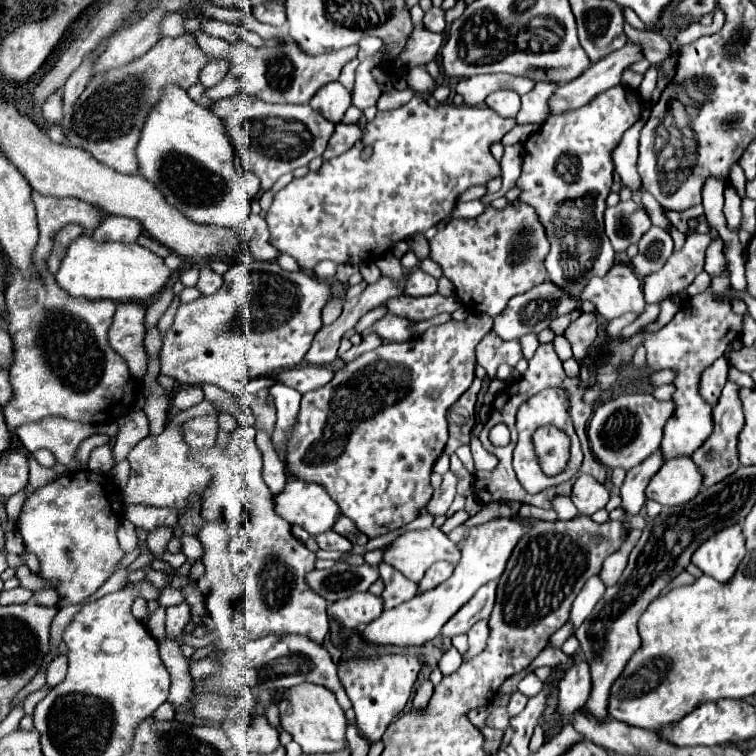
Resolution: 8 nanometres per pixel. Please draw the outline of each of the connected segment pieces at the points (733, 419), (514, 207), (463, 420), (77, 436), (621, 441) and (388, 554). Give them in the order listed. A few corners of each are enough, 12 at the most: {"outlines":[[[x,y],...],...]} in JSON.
{"outlines":[[[726,381],[714,433],[692,455],[704,487],[738,469],[740,387]],[[526,203],[452,219],[430,259],[466,309],[496,317],[548,277]],[[482,379],[448,409],[446,451],[470,443]],[[60,417],[14,431],[30,453],[48,449],[74,467],[86,437],[115,437],[116,423],[94,425]],[[626,393],[600,405],[588,429],[610,469],[658,451],[672,399]],[[436,527],[404,531],[384,563],[416,583],[432,563],[460,551]]]}

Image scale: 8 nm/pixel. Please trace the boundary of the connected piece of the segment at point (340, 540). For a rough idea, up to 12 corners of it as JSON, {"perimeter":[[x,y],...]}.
{"perimeter":[[326,531],[316,543],[326,551],[346,551],[352,543],[346,537]]}

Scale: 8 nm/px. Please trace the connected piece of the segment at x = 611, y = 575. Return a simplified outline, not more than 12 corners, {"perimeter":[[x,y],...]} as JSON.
{"perimeter":[[631,530],[624,545],[604,561],[600,579],[614,585],[642,532]]}

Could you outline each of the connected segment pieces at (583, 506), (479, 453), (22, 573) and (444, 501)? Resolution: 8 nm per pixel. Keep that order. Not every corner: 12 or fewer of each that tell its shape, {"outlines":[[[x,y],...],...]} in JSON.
{"outlines":[[[580,475],[572,501],[580,515],[604,509],[610,493],[590,475]],[[478,437],[470,443],[476,469],[494,471],[498,459],[482,447]],[[26,564],[16,568],[20,586],[32,591],[40,588],[56,588],[31,573]],[[448,471],[426,505],[432,517],[446,515],[456,495],[456,477]]]}

